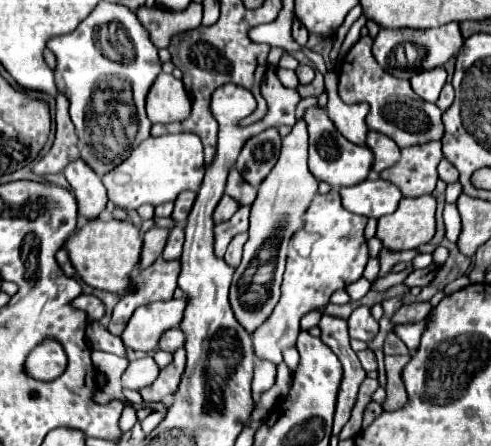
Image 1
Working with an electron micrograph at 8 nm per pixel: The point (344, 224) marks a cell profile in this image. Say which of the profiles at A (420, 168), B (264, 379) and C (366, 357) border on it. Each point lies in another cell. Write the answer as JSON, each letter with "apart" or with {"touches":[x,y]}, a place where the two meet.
{"A":"apart","B":{"touches":[267,360]},"C":"apart"}

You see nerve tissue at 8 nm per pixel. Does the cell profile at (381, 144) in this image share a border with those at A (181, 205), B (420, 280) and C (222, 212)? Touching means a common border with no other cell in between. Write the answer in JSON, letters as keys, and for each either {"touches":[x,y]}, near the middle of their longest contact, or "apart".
{"A":"apart","B":"apart","C":"apart"}

